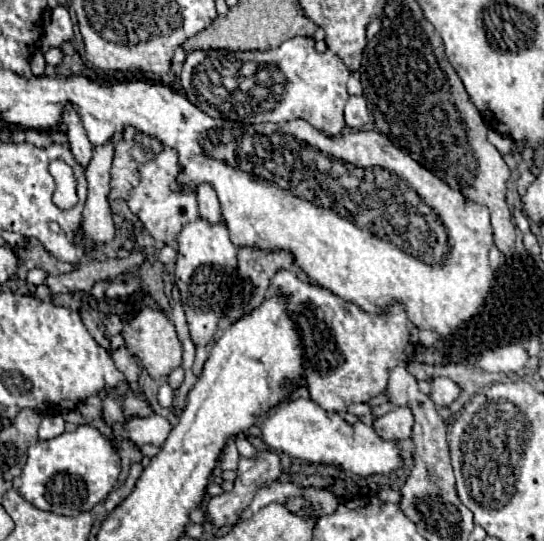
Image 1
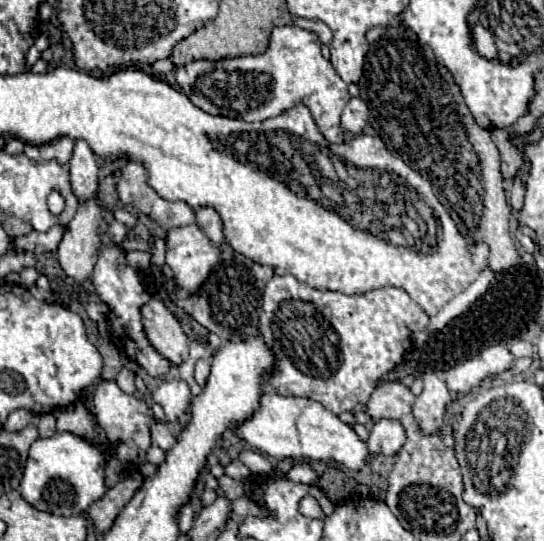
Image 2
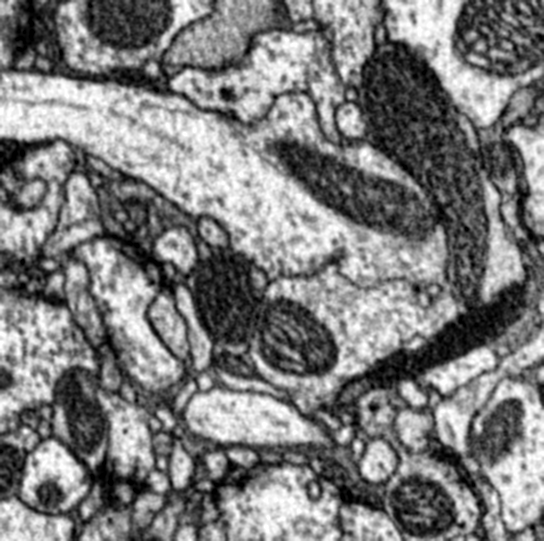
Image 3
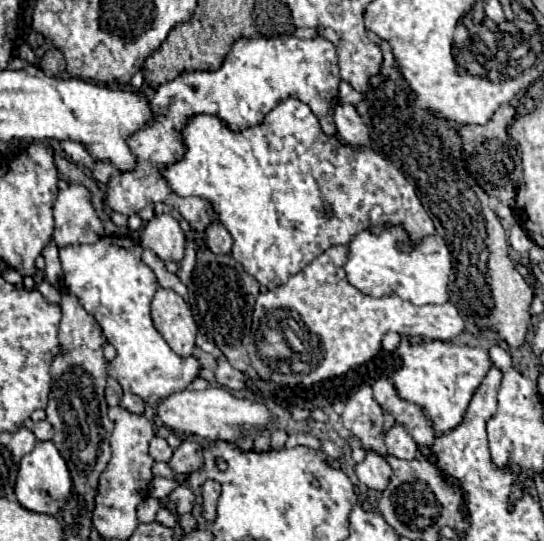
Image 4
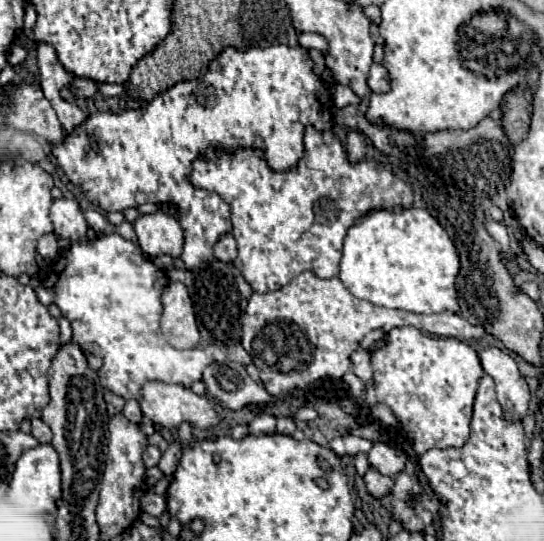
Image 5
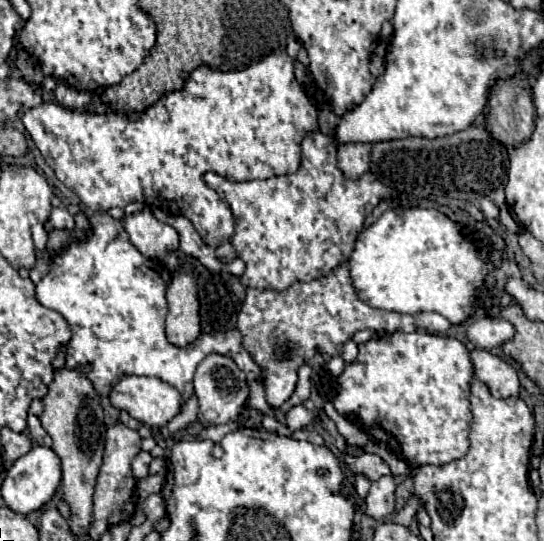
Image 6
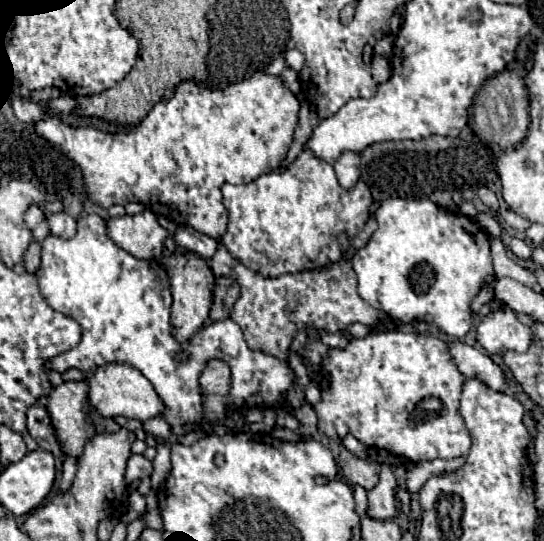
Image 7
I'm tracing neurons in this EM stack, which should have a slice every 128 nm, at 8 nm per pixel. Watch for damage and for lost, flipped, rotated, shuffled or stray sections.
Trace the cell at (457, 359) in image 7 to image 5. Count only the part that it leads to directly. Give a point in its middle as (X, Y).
(513, 393)

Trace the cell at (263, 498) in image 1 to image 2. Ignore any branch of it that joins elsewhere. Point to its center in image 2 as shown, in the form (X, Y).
(300, 474)

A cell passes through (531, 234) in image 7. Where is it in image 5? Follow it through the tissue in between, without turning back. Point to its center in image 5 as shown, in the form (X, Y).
(539, 259)

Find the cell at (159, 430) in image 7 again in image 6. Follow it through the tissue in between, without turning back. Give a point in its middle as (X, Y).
(188, 416)

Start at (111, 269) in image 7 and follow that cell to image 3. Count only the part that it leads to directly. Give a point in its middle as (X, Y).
(124, 281)

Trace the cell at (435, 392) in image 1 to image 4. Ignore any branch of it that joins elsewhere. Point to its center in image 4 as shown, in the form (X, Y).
(399, 442)

